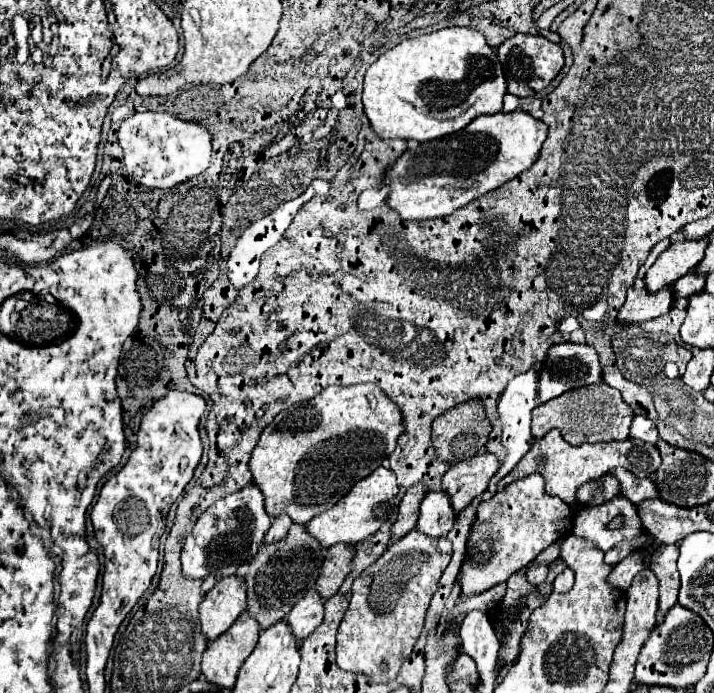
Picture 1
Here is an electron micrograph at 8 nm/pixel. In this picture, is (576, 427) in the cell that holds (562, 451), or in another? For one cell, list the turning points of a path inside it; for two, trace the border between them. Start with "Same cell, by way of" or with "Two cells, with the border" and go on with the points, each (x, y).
Two cells, with the border (535, 439), (546, 437), (546, 434), (553, 429), (558, 429), (561, 432), (562, 438), (574, 446), (587, 443), (624, 441), (629, 437)

